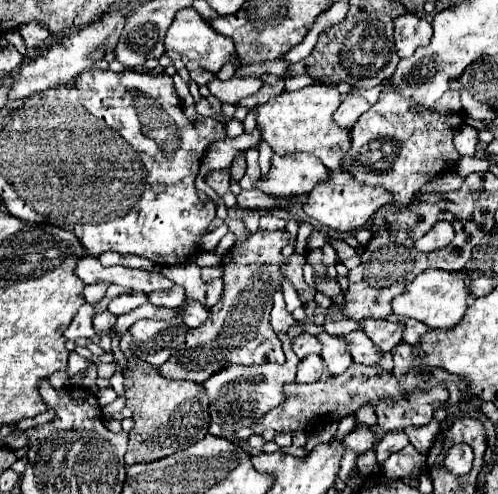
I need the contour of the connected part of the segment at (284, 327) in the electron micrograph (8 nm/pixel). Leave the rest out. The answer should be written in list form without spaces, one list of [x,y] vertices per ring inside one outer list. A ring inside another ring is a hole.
[[[278,290],[278,292],[274,294],[272,300],[274,300],[274,308],[272,308],[272,316],[270,316],[270,320],[272,320],[272,328],[274,328],[276,334],[280,334],[280,332],[288,332],[288,328],[292,328],[292,326],[296,324],[296,320],[292,318],[292,314],[286,312],[286,304],[284,304],[282,292]]]

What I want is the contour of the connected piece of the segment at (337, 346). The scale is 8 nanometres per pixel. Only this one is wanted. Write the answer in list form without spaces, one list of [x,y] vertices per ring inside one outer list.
[[[328,332],[318,334],[318,340],[324,344],[322,348],[322,358],[326,362],[326,370],[330,374],[342,374],[350,364],[352,364],[352,356],[348,348],[348,342],[344,340],[344,336],[330,336]]]

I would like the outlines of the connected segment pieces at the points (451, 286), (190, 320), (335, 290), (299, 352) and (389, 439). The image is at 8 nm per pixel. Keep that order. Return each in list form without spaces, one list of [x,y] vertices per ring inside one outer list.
[[[428,268],[422,274],[418,274],[400,296],[394,298],[392,308],[394,314],[420,320],[428,324],[430,328],[452,328],[460,318],[464,316],[464,310],[468,304],[472,304],[474,298],[468,290],[468,274],[454,272],[454,270],[434,270]]]
[[[190,302],[190,304],[186,306],[186,310],[182,312],[182,320],[186,322],[186,326],[198,328],[198,326],[202,326],[202,324],[206,322],[208,310],[210,310],[210,308],[200,306],[200,302]]]
[[[314,276],[314,278],[316,278],[316,286],[318,286],[318,290],[324,292],[326,296],[338,296],[338,294],[340,294],[340,286],[338,286],[334,280],[328,278],[328,280],[324,282],[324,280],[320,280],[318,276]]]
[[[300,334],[294,340],[294,352],[300,360],[306,358],[308,354],[320,354],[320,342],[316,342],[316,336],[312,334]]]
[[[398,430],[398,432],[388,432],[376,446],[376,458],[378,458],[378,464],[382,464],[390,454],[394,452],[400,452],[404,446],[408,446],[410,440],[406,436],[406,432]]]

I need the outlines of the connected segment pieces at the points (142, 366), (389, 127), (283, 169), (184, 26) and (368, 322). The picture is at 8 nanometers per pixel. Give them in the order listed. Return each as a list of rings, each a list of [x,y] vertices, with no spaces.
[[[130,332],[122,336],[120,348],[126,356],[126,368],[124,368],[126,406],[132,408],[134,412],[132,416],[134,428],[130,432],[126,464],[132,466],[138,462],[154,462],[202,440],[208,434],[208,426],[210,426],[208,396],[204,394],[204,386],[198,382],[188,382],[188,380],[160,378],[158,366],[140,362],[140,358],[136,358],[132,350],[128,350]]]
[[[386,84],[378,102],[352,128],[352,146],[342,158],[342,168],[364,184],[384,186],[394,192],[394,204],[404,206],[438,172],[456,166],[460,154],[452,138],[462,122],[464,112],[440,116],[432,108],[416,108],[408,98],[400,98],[400,92],[392,84]]]
[[[312,154],[296,156],[272,156],[272,166],[268,174],[256,182],[266,194],[288,196],[288,194],[308,194],[316,182],[328,182],[326,166]]]
[[[184,8],[184,10],[180,10],[180,14],[176,14],[172,26],[166,32],[166,50],[174,50],[178,54],[188,56],[190,60],[198,60],[198,64],[202,68],[218,74],[220,68],[232,60],[234,42],[228,36],[218,34],[206,20],[202,20],[198,16],[198,12],[194,8]]]
[[[366,318],[360,322],[362,330],[368,334],[368,338],[382,350],[392,350],[398,342],[402,342],[404,324],[402,322],[390,322],[386,318]]]

